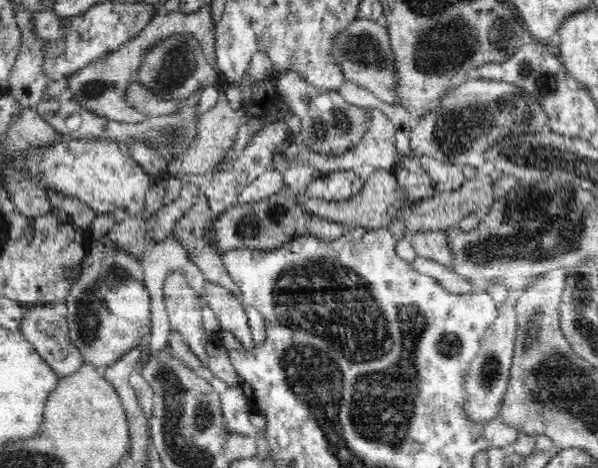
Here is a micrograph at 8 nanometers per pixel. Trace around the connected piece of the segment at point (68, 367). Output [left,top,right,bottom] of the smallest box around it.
[19,305,85,377]

